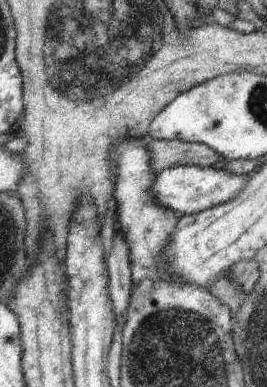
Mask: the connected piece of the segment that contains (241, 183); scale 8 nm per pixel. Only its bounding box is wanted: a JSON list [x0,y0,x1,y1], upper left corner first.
[150,167,250,215]

